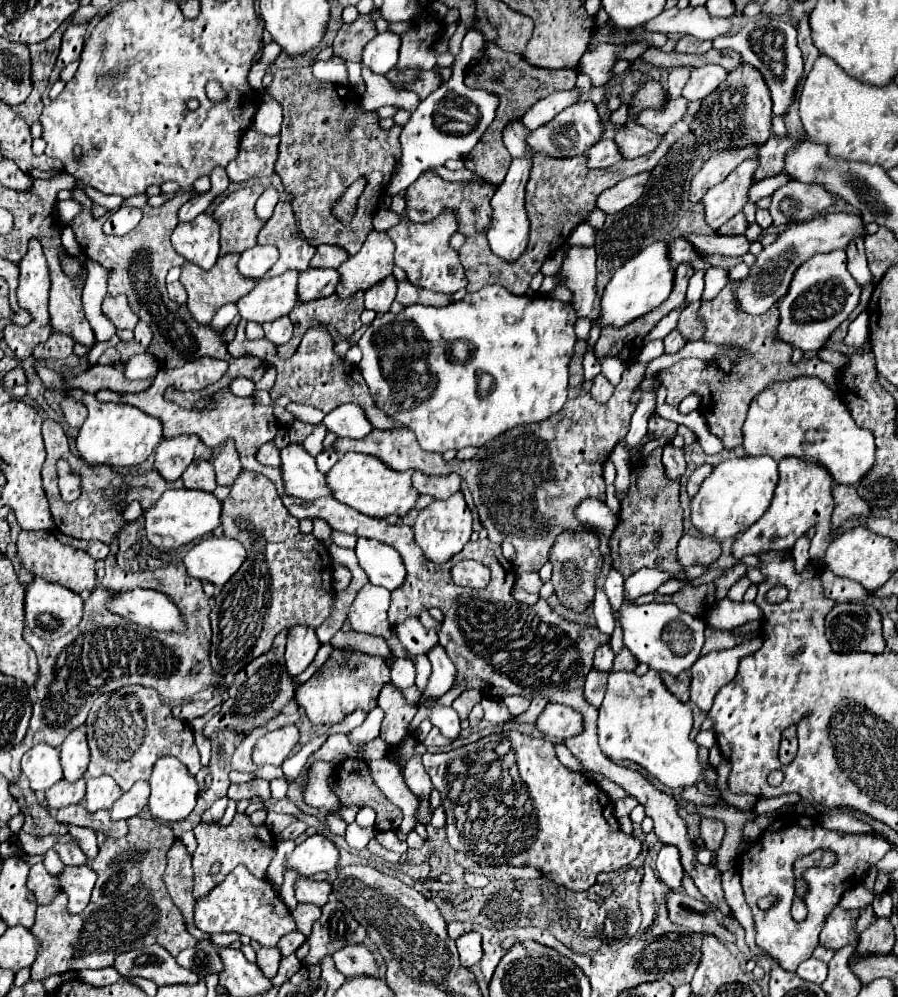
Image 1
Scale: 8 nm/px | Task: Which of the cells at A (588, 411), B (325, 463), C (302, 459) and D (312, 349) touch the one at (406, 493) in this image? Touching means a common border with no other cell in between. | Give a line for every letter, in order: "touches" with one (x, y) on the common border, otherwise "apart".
A: touches (378, 458)
B: touches (334, 464)
C: touches (328, 485)
D: apart

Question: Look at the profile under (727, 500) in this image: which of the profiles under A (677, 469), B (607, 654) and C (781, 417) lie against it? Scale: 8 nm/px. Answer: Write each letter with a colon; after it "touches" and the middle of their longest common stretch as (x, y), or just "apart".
A: apart
B: apart
C: touches (763, 454)

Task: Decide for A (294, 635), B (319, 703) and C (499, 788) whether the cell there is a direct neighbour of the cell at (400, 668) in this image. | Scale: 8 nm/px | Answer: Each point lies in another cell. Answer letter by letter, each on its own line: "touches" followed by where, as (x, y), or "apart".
A: apart
B: touches (389, 672)
C: apart

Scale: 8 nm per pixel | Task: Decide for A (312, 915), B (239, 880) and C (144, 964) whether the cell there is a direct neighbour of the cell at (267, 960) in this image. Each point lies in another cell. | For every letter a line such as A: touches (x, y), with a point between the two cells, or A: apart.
A: apart
B: touches (263, 944)
C: apart

